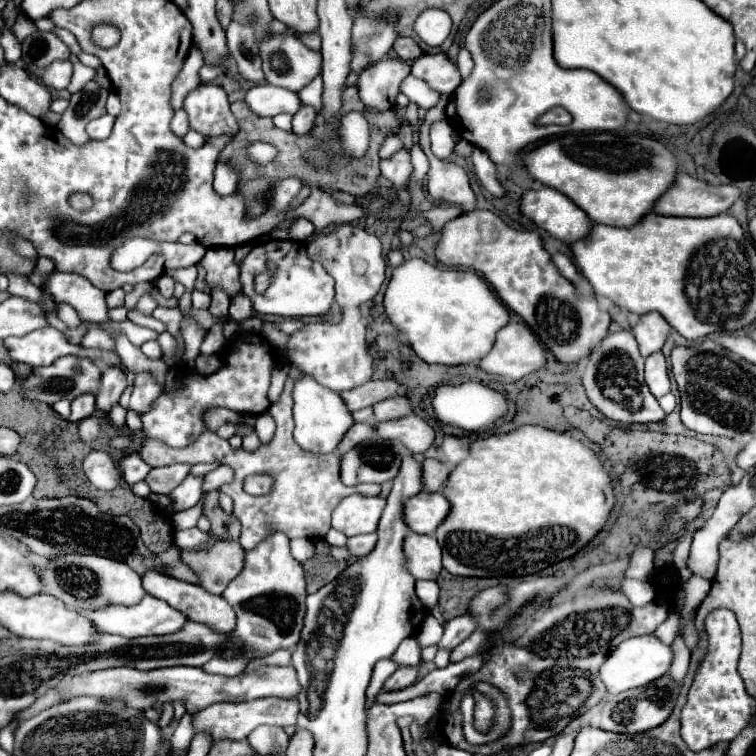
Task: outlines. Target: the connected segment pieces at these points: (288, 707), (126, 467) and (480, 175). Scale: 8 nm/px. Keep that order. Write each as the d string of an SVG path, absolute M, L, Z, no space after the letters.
M263 697L263 699L253 699L253 701L241 701L241 703L215 703L203 709L203 713L195 713L193 725L195 731L209 733L213 741L217 739L245 739L255 727L259 725L295 725L299 713L299 701L297 699L281 699L281 697Z
M129 453L129 455L125 455L125 457L121 459L119 469L121 469L123 479L125 479L129 485L133 485L133 483L143 481L143 479L147 477L147 473L151 471L151 465L147 465L137 453Z
M473 147L473 153L471 153L471 161L473 161L473 169L475 169L475 175L477 179L481 181L481 185L495 197L503 197L505 195L505 189L503 185L499 183L497 179L497 167L495 163L489 159L489 155L479 149L479 147Z

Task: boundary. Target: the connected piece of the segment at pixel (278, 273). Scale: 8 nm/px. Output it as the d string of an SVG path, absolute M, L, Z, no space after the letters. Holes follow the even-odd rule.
M267 239L267 241L263 241L263 243L259 243L259 245L255 245L253 249L251 249L251 253L239 263L239 269L241 269L241 285L243 285L243 293L253 301L253 307L259 311L259 313L263 313L263 315L279 315L279 317L311 317L311 315L325 315L327 311L329 311L329 307L331 307L331 299L333 299L333 281L331 281L331 275L327 275L327 271L317 263L317 261L311 261L309 259L309 255L307 255L307 245L303 243L303 241L297 241L297 239ZM269 263L275 263L275 271L269 271ZM265 271L269 271L271 273L271 283L269 283L269 287L267 287L267 291L265 293L255 293L255 289L253 289L253 279L259 275L259 273L265 273Z

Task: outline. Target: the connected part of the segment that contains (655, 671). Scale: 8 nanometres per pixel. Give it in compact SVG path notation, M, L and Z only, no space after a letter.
M641 635L641 637L631 637L623 641L613 653L607 657L607 661L601 665L601 679L607 685L607 691L617 695L627 689L635 687L645 687L651 681L657 681L663 677L673 663L673 649L665 643L661 643L655 635Z

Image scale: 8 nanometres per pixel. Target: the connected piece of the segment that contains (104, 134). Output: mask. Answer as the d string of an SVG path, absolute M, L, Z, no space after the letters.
M103 115L103 117L99 117L99 119L93 119L93 121L87 125L87 133L89 133L91 139L107 139L107 137L111 135L113 123L115 123L115 117Z

